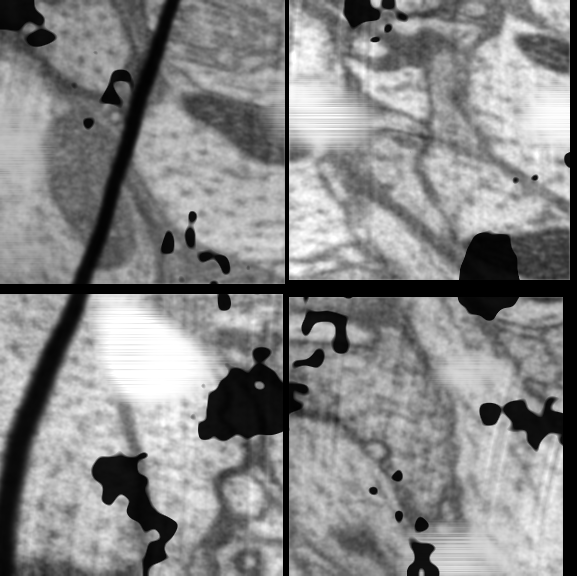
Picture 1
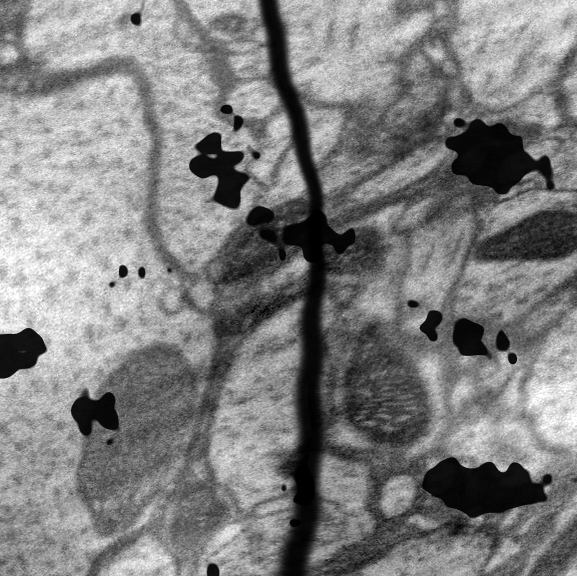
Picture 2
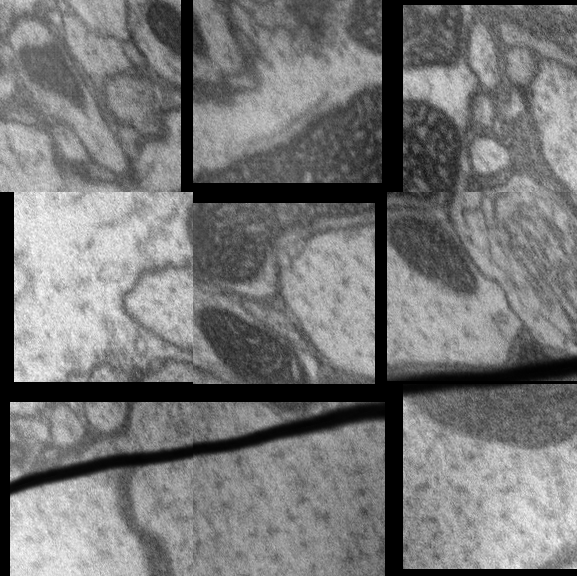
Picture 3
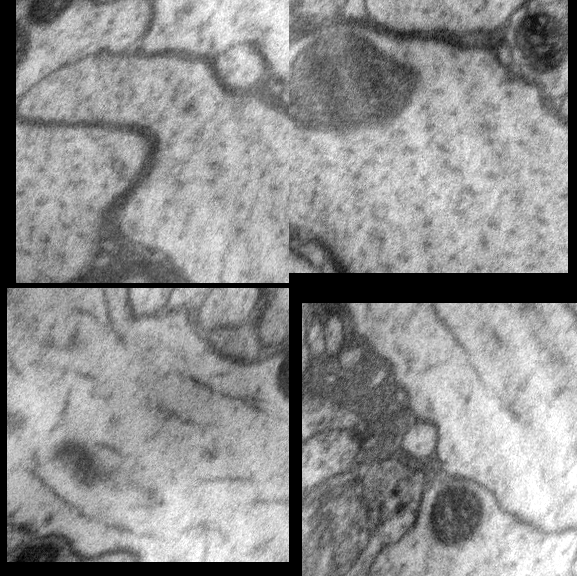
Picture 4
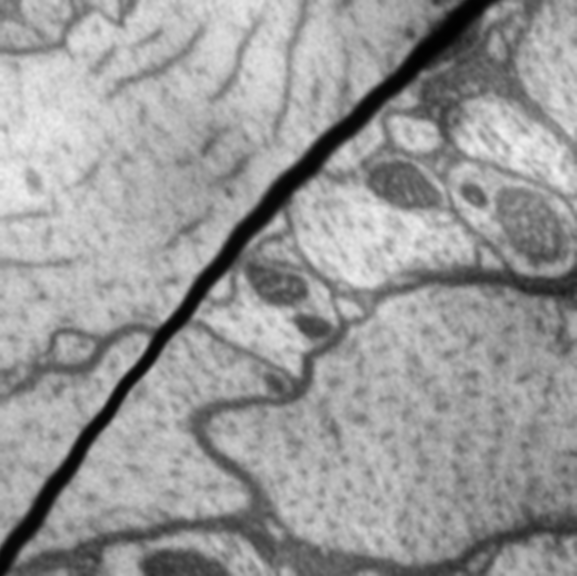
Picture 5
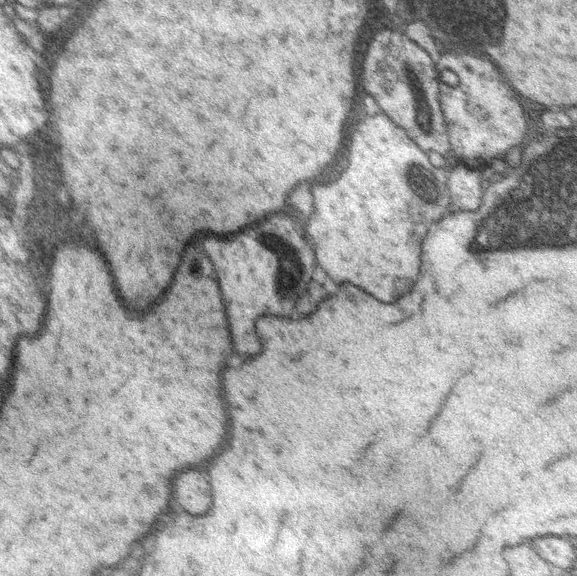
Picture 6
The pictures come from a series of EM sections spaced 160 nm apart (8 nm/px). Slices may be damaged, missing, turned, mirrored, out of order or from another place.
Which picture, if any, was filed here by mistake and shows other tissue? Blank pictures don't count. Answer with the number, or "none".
none

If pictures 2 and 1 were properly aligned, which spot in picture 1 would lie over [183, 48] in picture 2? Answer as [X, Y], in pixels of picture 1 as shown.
[200, 568]

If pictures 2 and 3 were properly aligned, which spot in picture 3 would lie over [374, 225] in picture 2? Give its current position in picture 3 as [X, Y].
[212, 226]

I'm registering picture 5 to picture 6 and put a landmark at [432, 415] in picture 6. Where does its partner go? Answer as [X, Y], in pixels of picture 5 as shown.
[222, 131]

